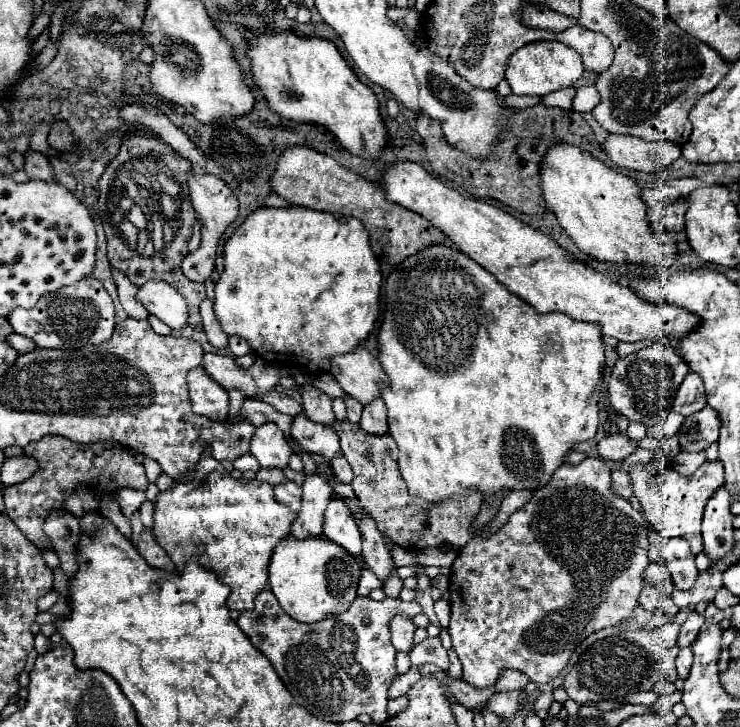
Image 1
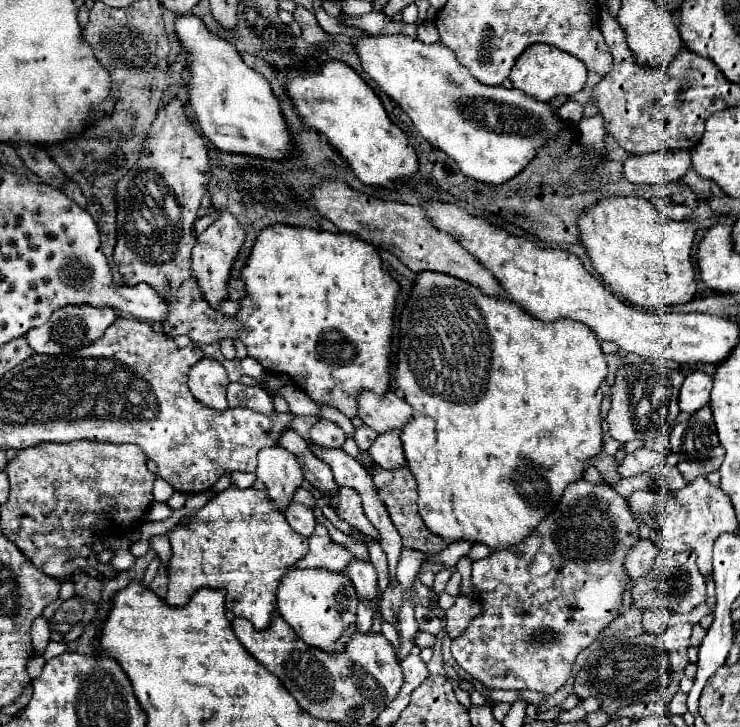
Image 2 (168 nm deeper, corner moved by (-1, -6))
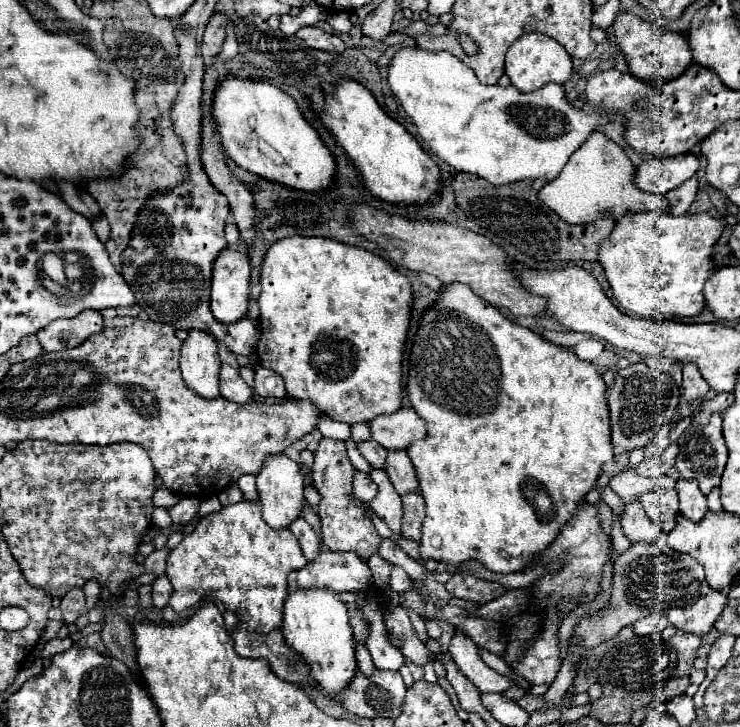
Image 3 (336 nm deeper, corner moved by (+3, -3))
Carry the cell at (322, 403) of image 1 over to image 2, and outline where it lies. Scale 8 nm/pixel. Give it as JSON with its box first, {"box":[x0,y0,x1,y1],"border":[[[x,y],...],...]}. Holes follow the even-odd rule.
{"box":[310,418,344,448],"border":[[[320,418],[312,430],[310,430],[310,438],[312,442],[320,444],[320,446],[326,446],[326,448],[340,448],[344,444],[344,432],[338,424],[334,422],[328,422],[324,418]]]}

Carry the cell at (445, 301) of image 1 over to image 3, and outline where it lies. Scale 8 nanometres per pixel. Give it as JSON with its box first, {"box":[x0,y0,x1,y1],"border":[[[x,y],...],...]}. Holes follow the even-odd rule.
{"box":[408,285,614,573],"border":[[[444,285],[440,293],[440,301],[430,307],[418,327],[418,333],[412,339],[410,349],[410,377],[408,377],[408,399],[416,413],[424,421],[428,421],[428,437],[424,441],[416,441],[408,449],[408,457],[416,467],[416,475],[420,479],[420,493],[426,501],[426,519],[422,527],[420,553],[426,559],[440,561],[448,567],[450,573],[464,567],[470,561],[482,563],[486,569],[494,573],[518,573],[524,571],[534,557],[546,551],[554,537],[560,533],[560,527],[570,521],[576,513],[578,505],[584,503],[588,491],[596,485],[602,465],[614,457],[614,447],[610,441],[610,419],[608,419],[608,403],[606,403],[606,383],[602,381],[594,363],[580,361],[570,349],[558,347],[528,327],[512,323],[484,299],[478,299],[470,287],[466,285]]]}

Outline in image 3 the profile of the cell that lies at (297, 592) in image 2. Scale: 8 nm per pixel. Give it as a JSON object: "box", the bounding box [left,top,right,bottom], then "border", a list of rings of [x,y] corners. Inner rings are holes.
{"box":[282,589,356,695],"border":[[[324,589],[294,591],[284,603],[282,633],[286,643],[302,657],[310,669],[312,681],[324,695],[340,695],[356,675],[356,657],[352,629],[348,623],[348,609],[336,593]]]}

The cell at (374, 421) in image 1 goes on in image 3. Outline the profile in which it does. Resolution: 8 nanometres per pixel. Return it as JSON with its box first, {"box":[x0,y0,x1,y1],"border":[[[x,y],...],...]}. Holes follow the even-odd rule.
{"box":[384,451,418,495],"border":[[[390,451],[384,471],[388,473],[388,477],[390,477],[398,495],[418,491],[418,477],[416,477],[414,465],[404,451]]]}

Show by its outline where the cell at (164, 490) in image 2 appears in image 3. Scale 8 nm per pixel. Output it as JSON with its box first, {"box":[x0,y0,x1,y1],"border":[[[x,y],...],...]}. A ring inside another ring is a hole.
{"box":[154,489,180,509],"border":[[[158,489],[154,493],[154,507],[162,507],[162,509],[170,509],[180,501],[180,497],[176,493],[170,493],[168,489]]]}

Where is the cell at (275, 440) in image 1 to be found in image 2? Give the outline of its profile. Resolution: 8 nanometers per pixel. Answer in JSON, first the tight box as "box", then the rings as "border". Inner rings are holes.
{"box":[256,446,304,510],"border":[[[282,446],[262,448],[258,452],[256,478],[264,482],[266,492],[278,510],[284,510],[290,504],[296,488],[304,480],[296,456]]]}

